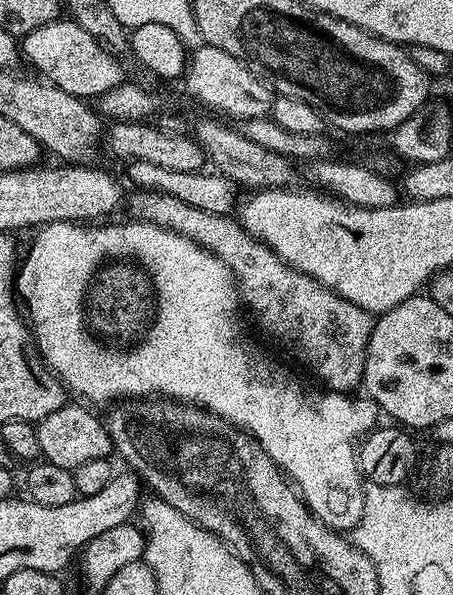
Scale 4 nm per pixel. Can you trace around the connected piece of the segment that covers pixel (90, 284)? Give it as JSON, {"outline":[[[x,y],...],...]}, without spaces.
{"outline":[[[79,221],[49,222],[48,225],[39,227],[35,231],[36,239],[33,240],[28,255],[25,258],[23,255],[18,266],[16,293],[26,311],[36,349],[40,351],[40,357],[48,365],[49,370],[64,383],[65,391],[69,395],[77,394],[80,397],[77,399],[88,404],[93,404],[92,402],[116,404],[121,400],[148,400],[153,396],[163,396],[165,399],[175,400],[181,404],[199,406],[215,414],[217,418],[231,422],[237,430],[251,434],[254,441],[268,453],[268,458],[287,475],[291,485],[304,499],[304,505],[312,511],[317,520],[324,523],[330,530],[352,532],[363,515],[364,504],[365,487],[362,485],[358,461],[358,443],[377,425],[378,407],[376,403],[367,396],[352,398],[356,396],[337,394],[336,391],[327,388],[311,390],[310,387],[304,386],[303,380],[290,367],[283,366],[278,359],[271,358],[264,350],[259,350],[244,335],[244,330],[240,327],[242,295],[234,285],[232,272],[225,262],[218,260],[215,254],[208,253],[197,242],[191,242],[186,236],[149,222],[131,221],[120,222],[117,226],[92,224],[89,225],[92,226],[89,230],[84,227],[87,225]]]}

